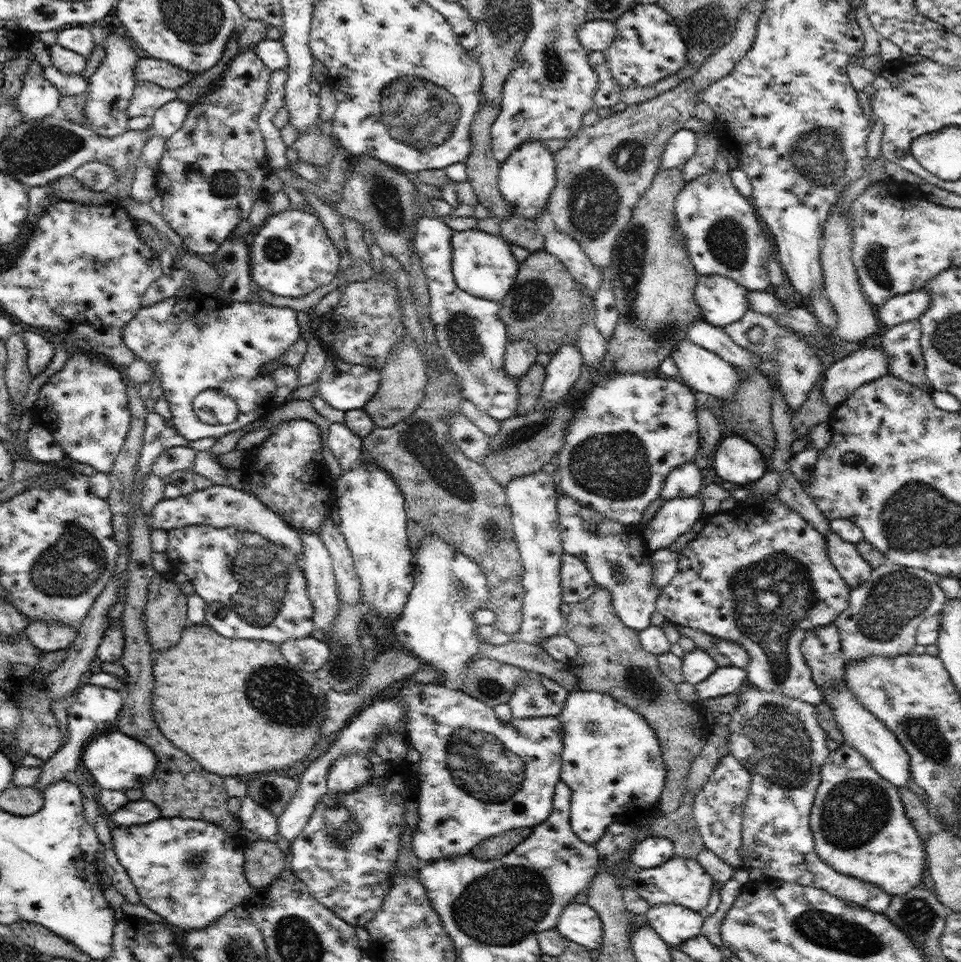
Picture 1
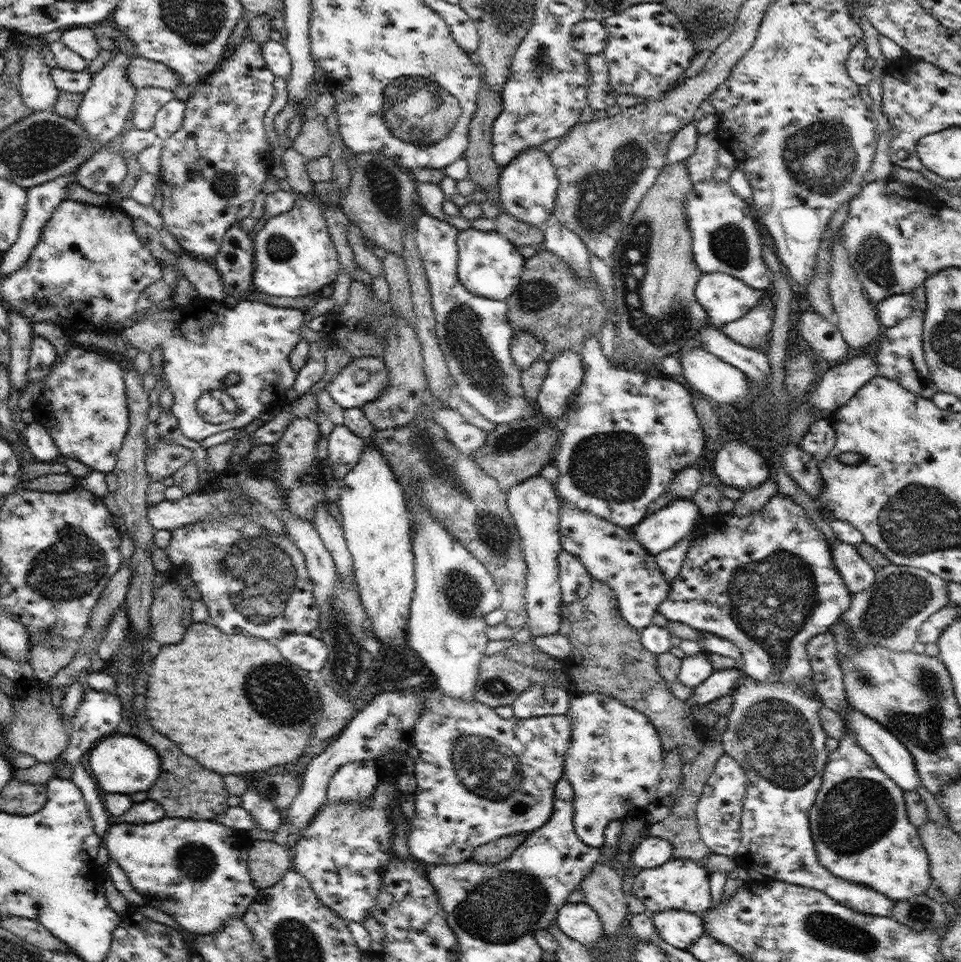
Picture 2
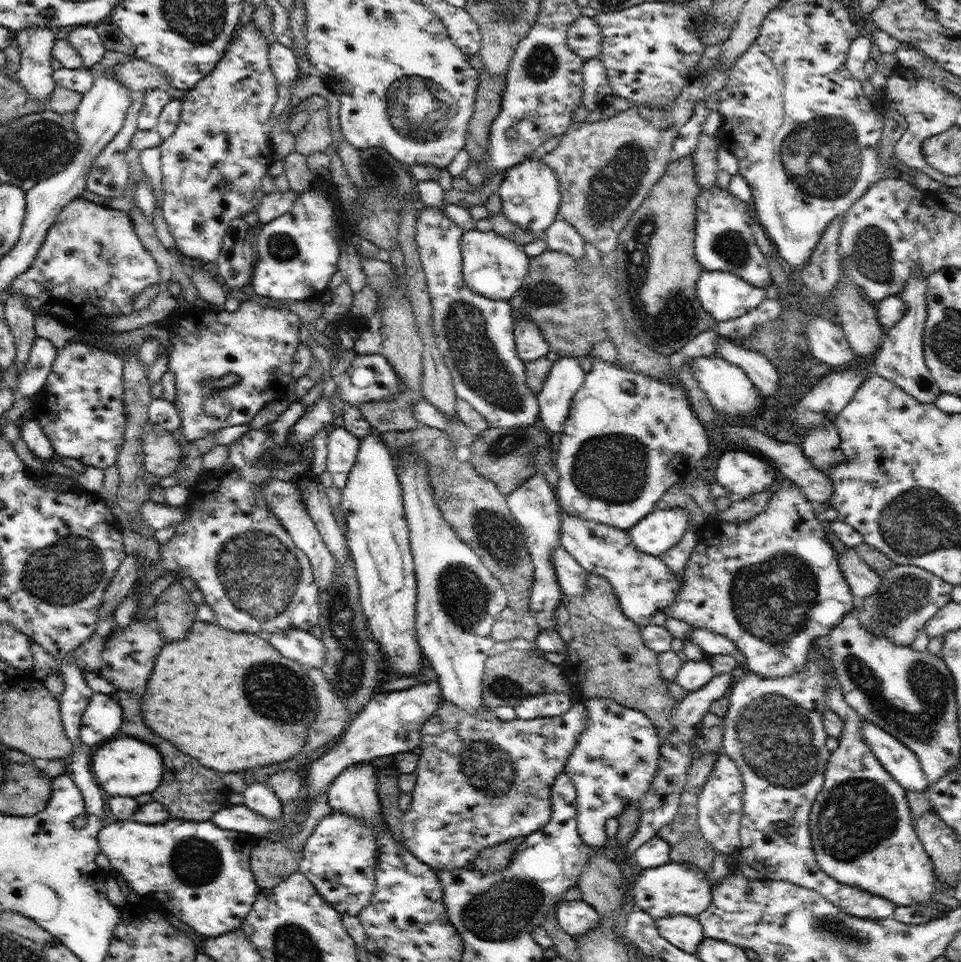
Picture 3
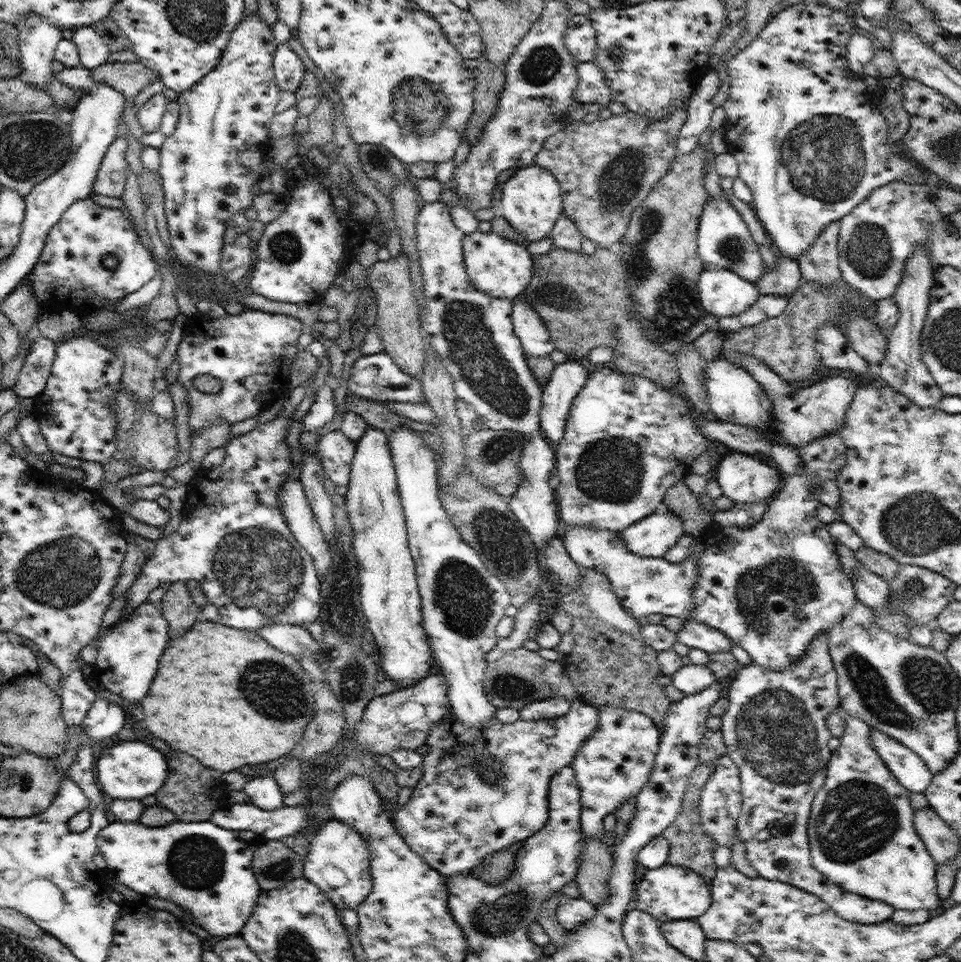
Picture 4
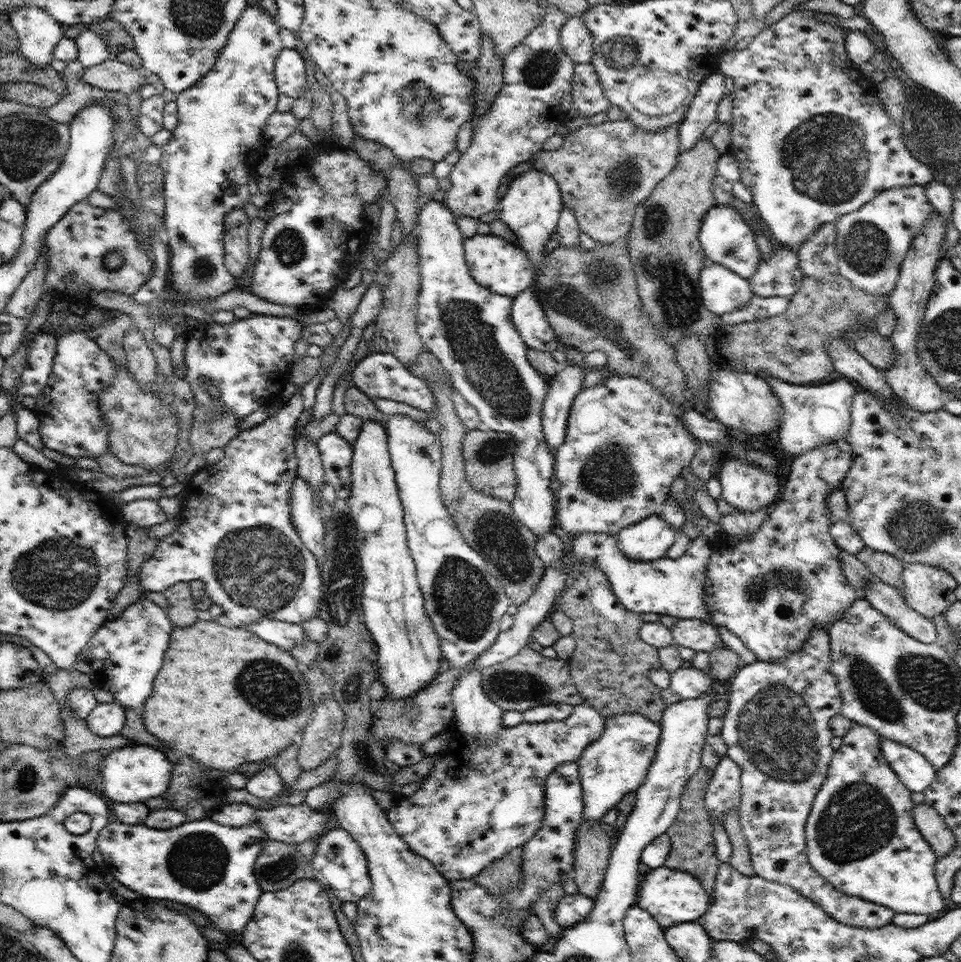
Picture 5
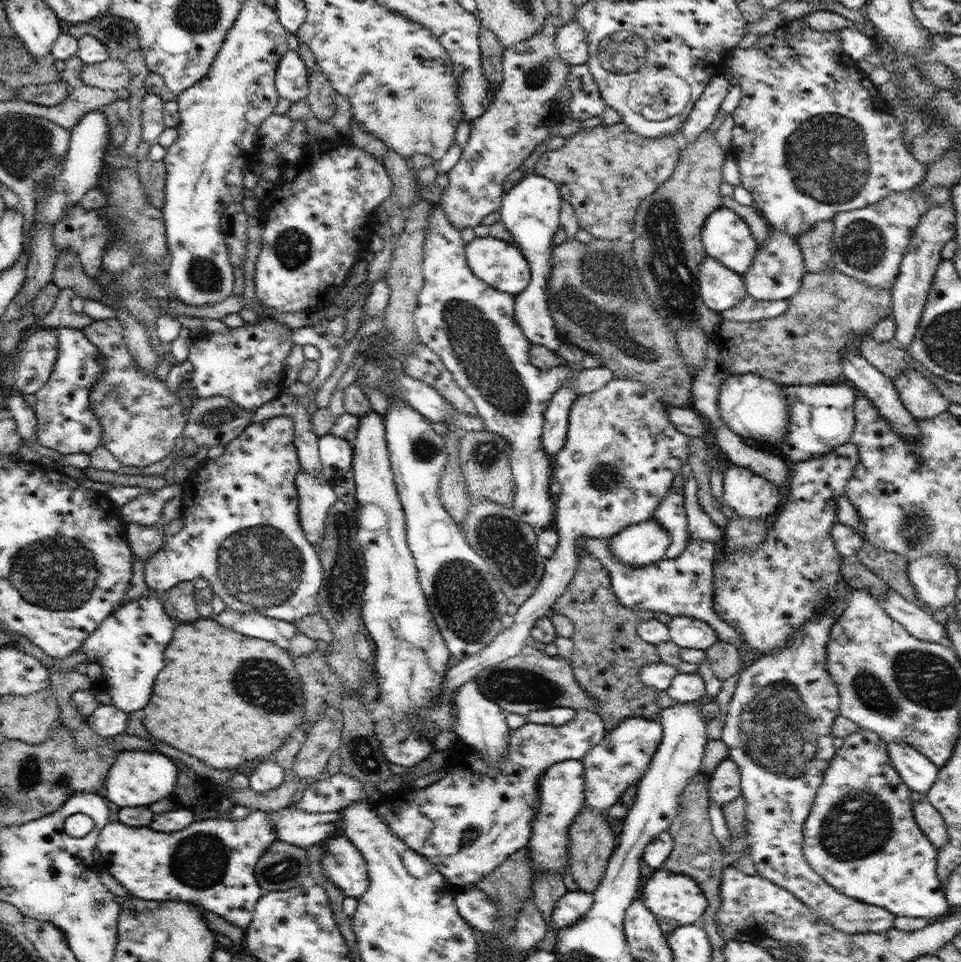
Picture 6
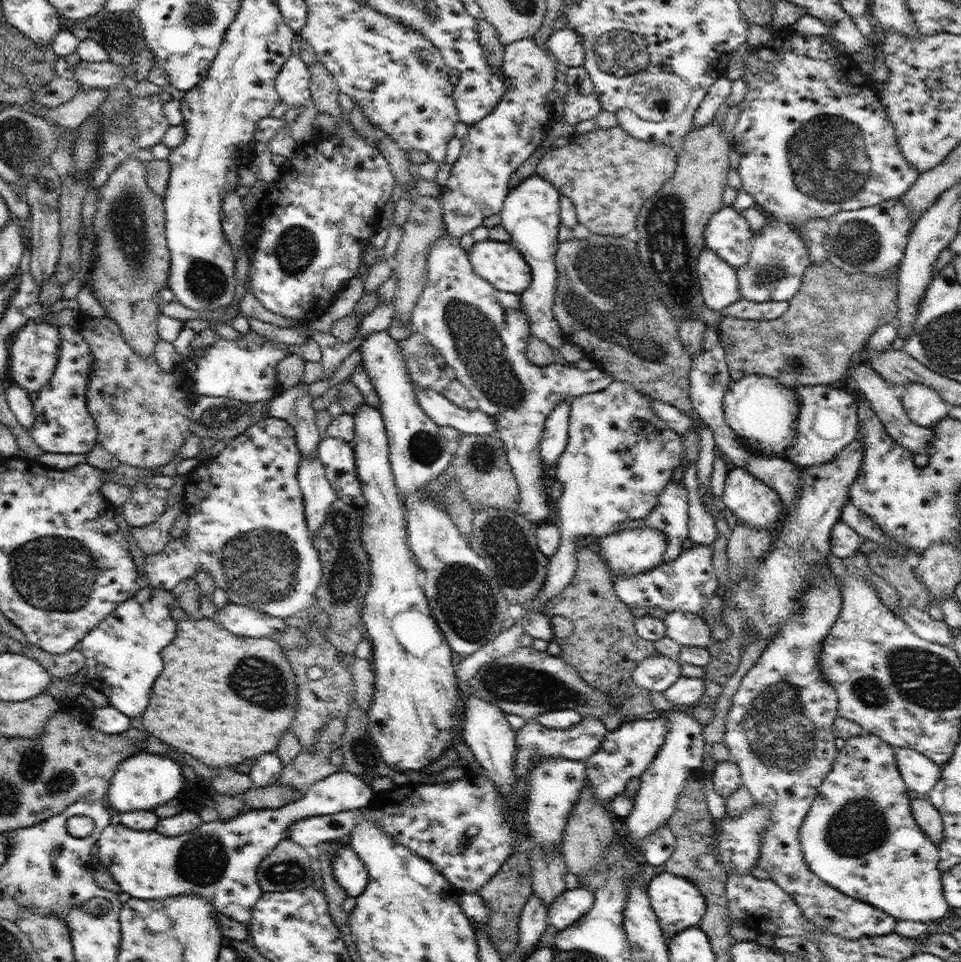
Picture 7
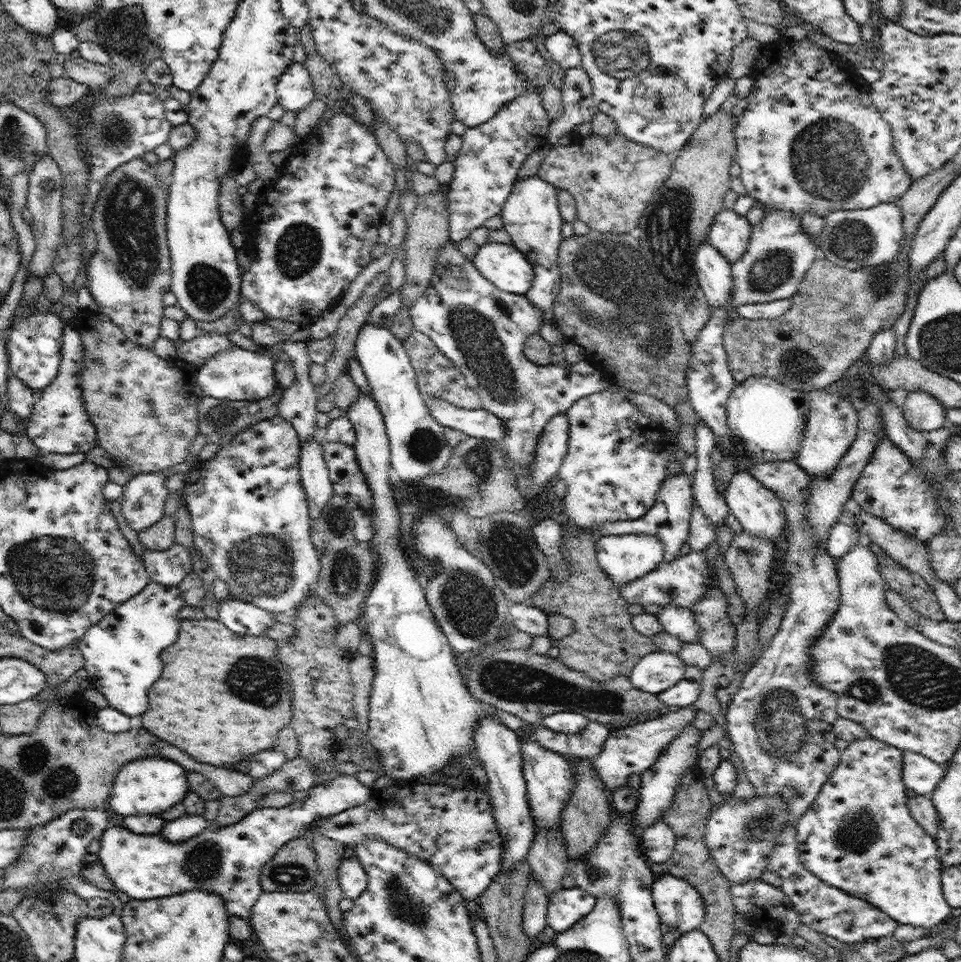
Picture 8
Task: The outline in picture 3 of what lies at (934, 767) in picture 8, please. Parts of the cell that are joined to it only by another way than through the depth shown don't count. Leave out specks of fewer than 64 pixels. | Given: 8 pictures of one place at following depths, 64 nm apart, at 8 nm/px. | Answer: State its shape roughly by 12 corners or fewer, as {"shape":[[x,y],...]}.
{"shape":[[867,720],[866,744],[906,791],[928,789],[910,748]]}

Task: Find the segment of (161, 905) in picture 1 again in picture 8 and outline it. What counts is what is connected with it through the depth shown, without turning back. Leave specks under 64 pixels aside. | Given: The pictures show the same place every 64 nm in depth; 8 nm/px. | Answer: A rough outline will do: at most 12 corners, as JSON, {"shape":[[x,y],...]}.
{"shape":[[340,774],[304,802],[256,808],[170,843],[123,825],[97,855],[116,890],[191,890],[250,921],[261,868],[318,816],[373,789]]}

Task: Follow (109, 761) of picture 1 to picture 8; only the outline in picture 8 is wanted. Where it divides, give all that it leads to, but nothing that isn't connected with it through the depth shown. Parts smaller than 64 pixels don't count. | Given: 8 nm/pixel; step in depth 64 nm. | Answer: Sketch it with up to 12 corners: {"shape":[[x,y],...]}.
{"shape":[[136,758],[106,805],[122,818],[159,815],[189,792],[186,770]]}

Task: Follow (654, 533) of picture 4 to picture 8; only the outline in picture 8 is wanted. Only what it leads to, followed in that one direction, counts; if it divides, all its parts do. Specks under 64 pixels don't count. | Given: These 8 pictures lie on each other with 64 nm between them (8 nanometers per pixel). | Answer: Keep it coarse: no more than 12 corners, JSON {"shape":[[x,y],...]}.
{"shape":[[653,534],[601,535],[599,565],[619,586],[664,558]]}

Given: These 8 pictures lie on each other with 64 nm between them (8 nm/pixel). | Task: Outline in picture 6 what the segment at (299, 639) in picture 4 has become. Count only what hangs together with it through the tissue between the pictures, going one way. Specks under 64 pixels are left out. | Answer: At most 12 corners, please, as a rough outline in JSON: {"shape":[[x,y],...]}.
{"shape":[[226,608],[226,628],[288,648],[296,625]]}

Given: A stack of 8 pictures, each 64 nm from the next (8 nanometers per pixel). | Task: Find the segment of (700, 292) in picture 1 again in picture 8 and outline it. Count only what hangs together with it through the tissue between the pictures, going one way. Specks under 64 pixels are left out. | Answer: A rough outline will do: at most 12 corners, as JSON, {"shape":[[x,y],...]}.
{"shape":[[704,241],[694,255],[707,304],[734,295],[731,262]]}

